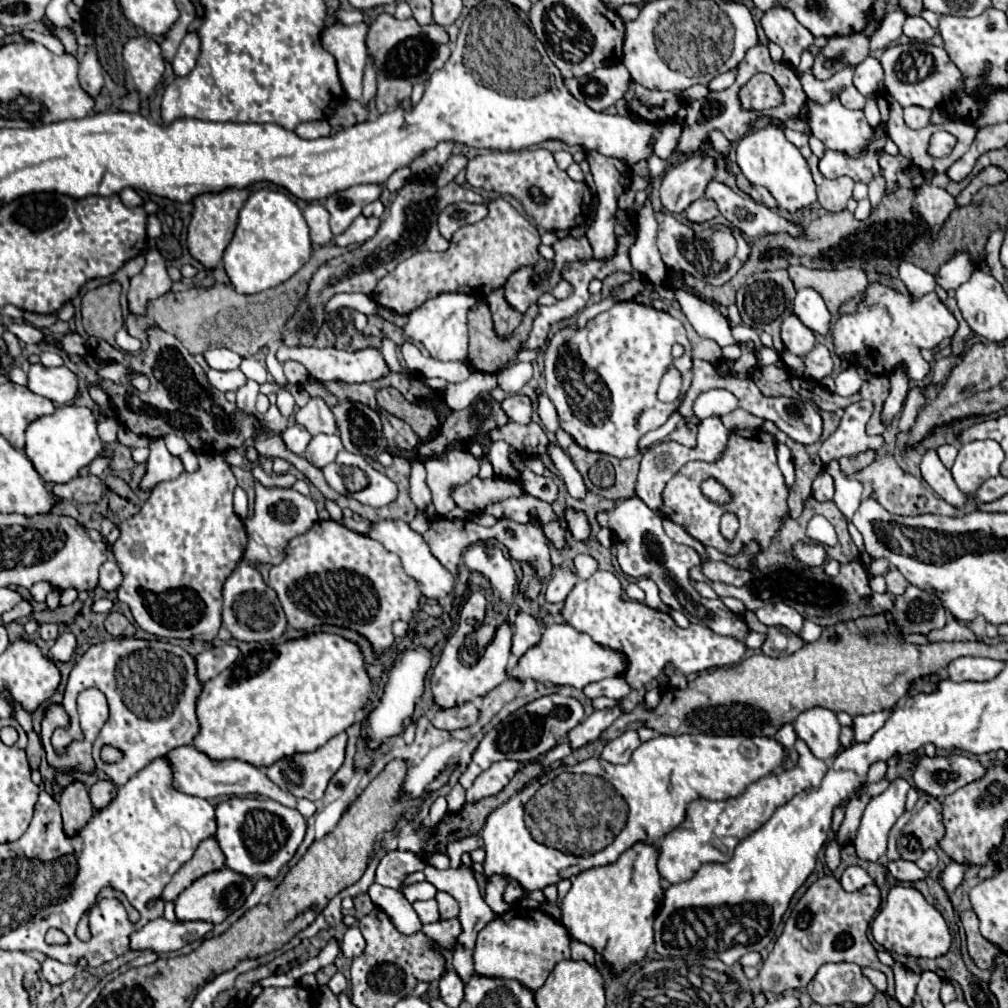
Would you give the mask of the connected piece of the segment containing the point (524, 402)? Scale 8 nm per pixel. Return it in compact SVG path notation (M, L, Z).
M512 395L512 397L508 397L506 401L502 401L502 409L516 423L530 423L532 421L534 405L532 405L528 395Z

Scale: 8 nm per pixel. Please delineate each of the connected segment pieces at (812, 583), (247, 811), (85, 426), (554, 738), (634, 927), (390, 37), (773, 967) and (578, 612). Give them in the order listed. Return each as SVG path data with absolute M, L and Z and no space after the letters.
M846 563L840 565L840 573L836 577L828 577L824 569L810 569L802 565L780 565L770 567L768 571L760 573L758 579L752 579L744 587L732 587L726 583L710 583L712 589L720 599L724 597L736 597L742 599L744 605L750 611L756 611L762 607L762 603L786 603L794 609L798 609L804 619L810 619L822 627L834 625L838 621L856 619L862 615L874 615L878 611L890 611L892 609L892 597L888 593L878 595L868 587L868 573L862 567L862 563Z
M230 797L216 805L216 825L214 839L224 851L224 865L248 879L276 879L280 869L294 857L306 833L306 819L296 809L256 797Z
M64 405L52 415L44 415L28 425L24 451L38 471L40 479L46 483L68 483L78 477L80 469L90 465L90 461L102 455L102 441L96 431L96 417L88 407Z
M558 693L540 697L524 707L520 707L518 711L508 715L504 721L500 721L492 731L488 731L484 735L484 739L472 753L472 761L468 763L466 771L460 775L462 787L468 789L474 783L474 779L482 771L486 771L494 761L514 759L518 763L528 763L528 761L540 759L544 753L548 753L558 743L562 743L562 739L568 735L568 731L572 727L576 727L582 717L584 717L584 707L574 697L558 695Z
M636 843L624 851L616 863L594 867L576 875L568 895L560 903L562 925L568 929L568 933L576 941L588 943L598 955L602 955L602 961L608 963L610 971L616 975L630 965L640 963L652 945L654 913L664 897L656 861L656 847Z
M380 13L368 27L366 35L368 53L374 59L376 71L376 109L378 113L386 113L386 107L396 107L404 99L410 97L414 83L426 81L428 75L440 69L450 57L448 33L440 25L418 25L414 19L394 19L388 13Z
M844 803L844 807L836 807L836 811L832 813L834 839L826 845L826 857L824 857L830 873L816 879L808 887L808 891L800 897L800 901L794 905L790 917L784 923L782 935L776 939L774 949L770 951L768 959L760 967L760 985L764 991L782 993L788 989L804 989L812 981L812 977L816 975L820 965L848 961L848 963L858 963L864 967L884 971L888 977L888 995L890 997L894 995L892 969L878 961L876 949L872 947L872 943L866 937L868 923L874 917L874 913L878 911L880 901L882 901L880 889L874 883L870 883L862 891L848 893L840 887L840 883L832 875L832 865L838 865L838 853L840 853L840 843L836 839L836 833L844 821L846 805L848 803Z
M596 571L588 579L580 579L568 593L562 617L580 633L588 633L594 643L602 647L620 651L626 659L626 669L622 677L632 689L640 689L652 679L656 679L668 665L674 665L680 673L698 673L712 667L730 667L742 661L744 643L714 633L702 625L690 625L682 629L674 619L664 613L650 609L646 603L622 597L622 583L610 571Z

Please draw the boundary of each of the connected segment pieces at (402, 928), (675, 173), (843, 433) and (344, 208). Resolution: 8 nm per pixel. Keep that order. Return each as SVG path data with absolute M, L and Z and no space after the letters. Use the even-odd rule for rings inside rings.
M372 883L372 887L368 889L368 895L372 899L372 903L376 907L380 907L394 923L394 927L400 933L416 933L420 931L422 923L416 915L416 911L412 911L412 903L404 897L402 891L398 889L390 889L390 887L380 887L378 883Z
M692 155L684 163L664 173L660 185L662 205L670 213L682 213L692 201L704 195L708 181L714 179L714 159L708 155Z
M868 401L852 403L842 411L840 427L820 447L820 459L824 465L840 457L854 457L870 449L878 453L882 449L884 439L880 435L870 437L864 431L870 415L872 415L872 403Z
M354 185L330 195L324 201L324 207L330 213L332 233L340 235L342 231L346 231L368 203L380 199L382 191L384 185Z

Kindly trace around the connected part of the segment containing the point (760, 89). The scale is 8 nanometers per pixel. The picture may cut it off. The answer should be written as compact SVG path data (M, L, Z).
M758 73L740 89L740 101L742 101L744 109L762 111L762 109L780 105L782 103L782 91L770 75Z

